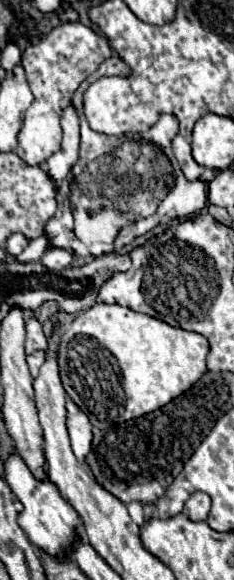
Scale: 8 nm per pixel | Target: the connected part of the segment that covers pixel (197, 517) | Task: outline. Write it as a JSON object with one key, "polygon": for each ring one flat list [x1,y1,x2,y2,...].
{"polygon":[[193,493,191,499,185,503,183,513,193,521,205,521,209,515,209,507,211,507,211,499,205,493]]}

